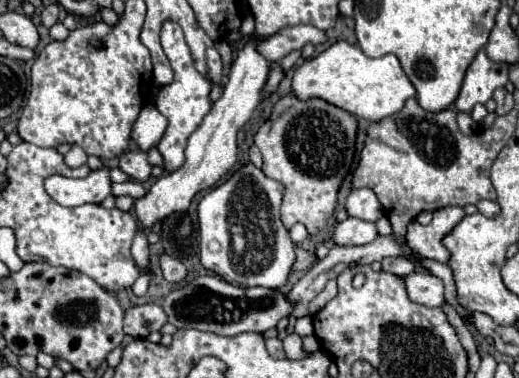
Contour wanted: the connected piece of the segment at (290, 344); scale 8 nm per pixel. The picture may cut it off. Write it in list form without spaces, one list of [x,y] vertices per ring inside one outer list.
[[[289,333],[287,339],[283,341],[283,347],[285,347],[285,355],[287,355],[289,359],[303,359],[303,357],[309,355],[309,353],[303,349],[301,337],[299,337],[297,333]]]

